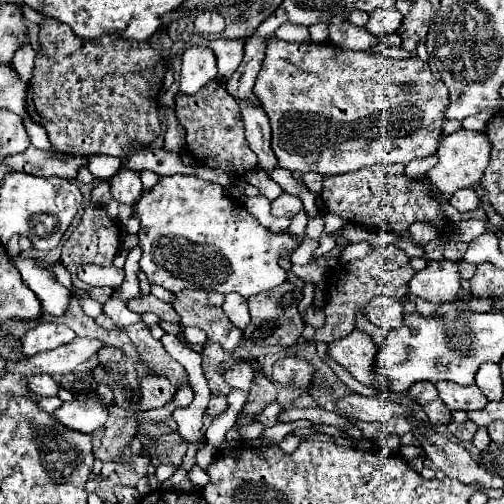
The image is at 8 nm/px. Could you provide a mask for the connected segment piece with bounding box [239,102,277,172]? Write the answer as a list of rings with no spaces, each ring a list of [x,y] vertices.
[[[239,102],[239,106],[241,106],[241,114],[243,114],[247,142],[259,158],[259,168],[269,172],[269,170],[273,170],[273,166],[277,166],[277,158],[271,150],[269,118],[263,108],[253,110],[253,106],[245,106],[245,102]]]

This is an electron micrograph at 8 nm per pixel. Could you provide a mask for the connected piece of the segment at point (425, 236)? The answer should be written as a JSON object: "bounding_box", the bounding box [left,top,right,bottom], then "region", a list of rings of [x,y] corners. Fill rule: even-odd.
{"bounding_box":[409,222,439,246],"region":[[[413,222],[413,226],[409,226],[411,230],[411,236],[413,236],[413,242],[417,246],[423,246],[427,242],[431,242],[433,238],[439,236],[437,232],[437,226],[431,224],[431,222]]]}

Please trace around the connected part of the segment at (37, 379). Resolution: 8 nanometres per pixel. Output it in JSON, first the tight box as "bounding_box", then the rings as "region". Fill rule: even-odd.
{"bounding_box":[27,374,59,396],"region":[[[47,374],[27,378],[27,386],[41,396],[57,396],[57,392],[59,392],[59,384]]]}

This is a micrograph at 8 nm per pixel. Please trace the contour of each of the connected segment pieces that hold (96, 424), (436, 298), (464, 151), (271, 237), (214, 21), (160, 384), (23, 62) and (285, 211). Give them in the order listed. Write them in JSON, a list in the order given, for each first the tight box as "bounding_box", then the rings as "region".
[{"bounding_box":[53,394,109,434],"region":[[[97,394],[83,402],[65,402],[59,410],[53,412],[53,416],[61,424],[65,424],[73,430],[93,434],[97,428],[101,428],[107,422],[107,416],[109,416],[107,408],[109,408],[109,404]]]},{"bounding_box":[409,258,461,302],"region":[[[443,258],[417,272],[409,282],[409,292],[429,302],[453,302],[461,290],[459,280],[459,262]]]},{"bounding_box":[427,130,491,196],"region":[[[471,130],[453,132],[439,142],[437,148],[439,162],[427,172],[427,180],[433,184],[433,188],[437,188],[445,196],[451,196],[459,188],[471,188],[481,180],[483,170],[489,164],[489,154],[491,154],[491,146],[487,134],[471,132]]]},{"bounding_box":[137,174,303,296],"region":[[[185,174],[161,176],[153,190],[143,196],[137,204],[137,216],[141,220],[139,244],[143,248],[143,258],[139,262],[149,282],[155,282],[171,292],[181,292],[183,288],[199,288],[207,292],[237,292],[247,296],[267,292],[287,280],[283,268],[279,268],[279,258],[291,258],[291,252],[303,242],[293,234],[275,234],[257,222],[257,218],[245,210],[245,206],[233,200],[223,186]]]},{"bounding_box":[194,10,225,34],"region":[[[210,10],[201,11],[194,20],[195,30],[202,34],[218,34],[225,28],[224,18]]]},{"bounding_box":[139,376,175,410],"region":[[[149,376],[143,378],[141,388],[139,388],[139,408],[141,410],[151,410],[151,408],[159,408],[165,406],[173,400],[175,396],[175,388],[171,386],[171,382],[163,376]]]},{"bounding_box":[13,42,35,84],"region":[[[25,42],[25,44],[17,50],[17,54],[15,54],[15,58],[13,58],[13,68],[17,68],[17,74],[21,74],[19,78],[21,78],[25,84],[29,84],[29,80],[31,80],[31,76],[33,76],[33,64],[35,64],[35,52],[33,52],[31,44]]]},{"bounding_box":[271,194,303,216],"region":[[[281,194],[277,200],[271,202],[271,212],[273,216],[295,216],[297,212],[301,212],[303,206],[301,206],[301,200],[299,198],[293,198],[291,194]]]}]

